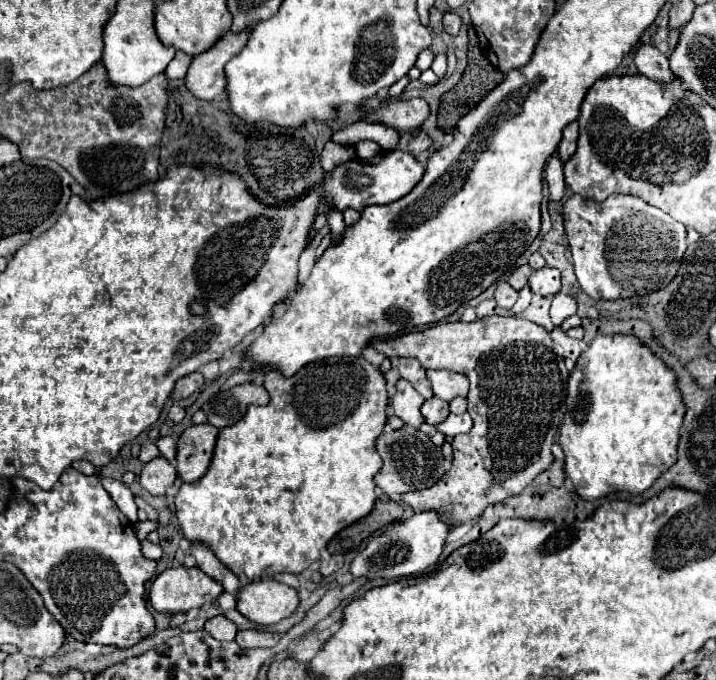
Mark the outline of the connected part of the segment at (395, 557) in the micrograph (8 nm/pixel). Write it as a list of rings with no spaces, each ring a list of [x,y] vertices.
[[[424,510],[414,512],[412,518],[398,520],[390,524],[386,532],[380,532],[378,536],[372,536],[366,548],[356,554],[356,558],[350,564],[350,572],[354,578],[402,578],[410,574],[420,574],[428,570],[432,564],[438,562],[438,556],[442,554],[446,536],[450,532],[450,526],[440,518],[436,510]]]

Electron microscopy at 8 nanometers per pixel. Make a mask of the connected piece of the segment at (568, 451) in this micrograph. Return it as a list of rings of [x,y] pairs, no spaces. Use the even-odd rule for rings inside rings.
[[[596,336],[588,350],[580,356],[576,370],[570,374],[570,386],[568,386],[568,398],[566,398],[566,414],[564,414],[564,422],[560,426],[560,448],[564,450],[564,474],[568,480],[572,480],[574,492],[582,498],[582,500],[598,500],[604,498],[612,492],[630,492],[630,494],[642,494],[644,490],[648,490],[658,476],[662,476],[674,462],[676,462],[676,446],[678,446],[678,438],[680,438],[680,426],[684,420],[684,402],[682,396],[676,388],[676,376],[672,370],[668,370],[664,366],[664,362],[660,358],[656,358],[636,336]]]

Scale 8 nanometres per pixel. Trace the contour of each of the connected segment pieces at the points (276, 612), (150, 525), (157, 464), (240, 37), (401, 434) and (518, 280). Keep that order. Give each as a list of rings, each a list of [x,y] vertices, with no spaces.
[[[274,578],[254,580],[238,594],[238,610],[258,626],[288,618],[298,606],[298,590]]]
[[[146,520],[146,522],[138,522],[136,526],[134,526],[134,534],[136,534],[136,538],[142,542],[152,530],[156,530],[156,522],[152,522],[152,520]]]
[[[166,458],[150,460],[140,474],[140,484],[144,490],[148,490],[152,496],[164,496],[166,488],[174,484],[176,480],[176,468]]]
[[[248,32],[244,34],[224,34],[220,42],[212,50],[206,50],[204,54],[198,54],[192,58],[190,68],[184,76],[184,86],[190,94],[194,94],[198,100],[214,100],[216,96],[224,94],[226,78],[224,78],[224,66],[230,58],[234,58],[242,46],[248,40]]]
[[[404,424],[398,430],[382,432],[376,438],[376,452],[380,454],[384,464],[382,464],[382,470],[374,476],[374,482],[388,496],[430,488],[444,476],[444,456],[440,452],[440,448],[436,448],[432,444],[430,436],[418,428]]]
[[[522,264],[522,266],[518,266],[518,268],[512,272],[512,276],[508,278],[508,282],[514,286],[514,290],[522,290],[522,288],[528,284],[530,274],[532,274],[532,268],[530,268],[528,264]]]

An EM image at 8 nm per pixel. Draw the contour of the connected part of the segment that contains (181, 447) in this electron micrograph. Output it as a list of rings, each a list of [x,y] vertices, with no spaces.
[[[212,424],[190,426],[182,432],[178,440],[178,454],[176,454],[176,468],[178,476],[184,482],[196,482],[200,476],[206,474],[214,444],[218,438],[218,428]]]

